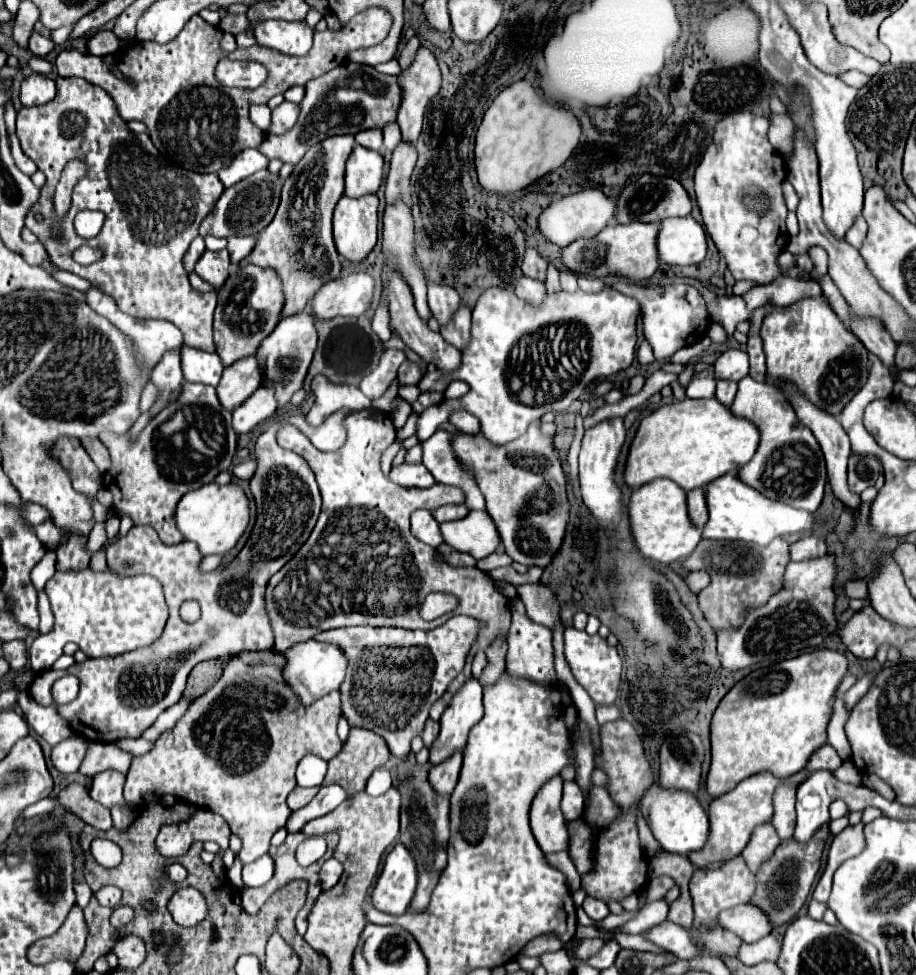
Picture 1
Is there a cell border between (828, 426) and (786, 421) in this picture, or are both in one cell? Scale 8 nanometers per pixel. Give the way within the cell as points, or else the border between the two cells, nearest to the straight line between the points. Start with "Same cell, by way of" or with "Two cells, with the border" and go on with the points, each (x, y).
Two cells, with the border (782, 389), (788, 396), (788, 400), (793, 405), (800, 421), (810, 429), (814, 437), (816, 437), (816, 441), (820, 444), (825, 459), (828, 483)

